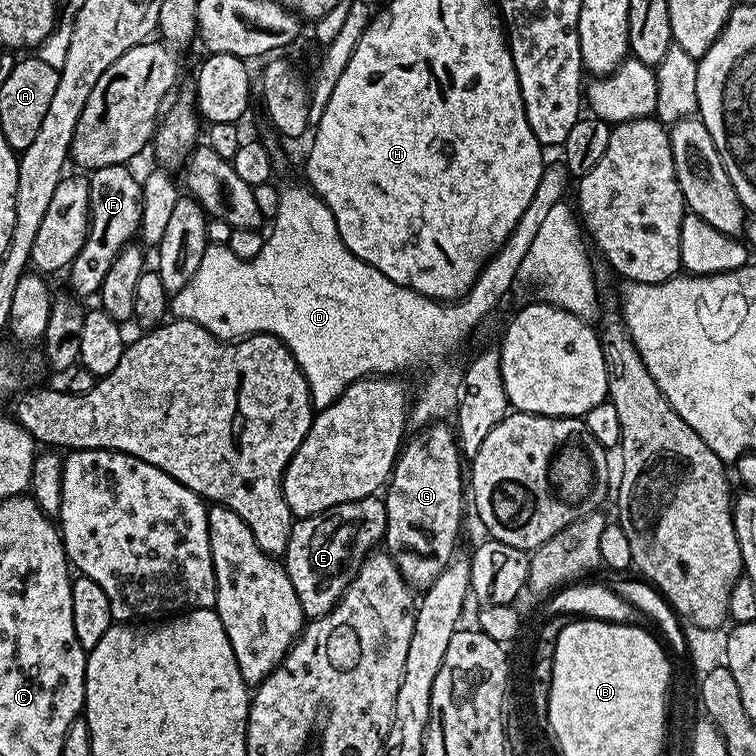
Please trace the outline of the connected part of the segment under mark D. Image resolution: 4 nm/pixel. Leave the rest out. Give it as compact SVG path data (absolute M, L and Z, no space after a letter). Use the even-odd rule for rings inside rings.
M549 163L542 174L542 182L538 182L538 190L534 190L534 198L530 198L530 206L526 206L526 210L522 213L522 218L518 218L518 226L514 226L514 230L508 235L508 241L503 244L500 251L484 265L484 270L481 272L472 289L466 293L460 300L451 302L441 302L439 300L431 300L429 296L420 296L412 288L404 288L398 282L390 282L390 278L386 278L386 274L382 274L378 270L374 270L374 266L370 266L366 262L362 262L349 248L342 242L342 238L338 234L338 226L334 222L334 214L330 214L330 210L326 206L326 202L320 199L311 188L301 186L301 188L280 188L280 205L278 206L278 214L271 221L272 233L267 233L262 250L258 254L258 258L253 260L243 260L242 258L234 258L234 254L228 249L227 244L209 244L206 254L202 258L202 266L198 266L198 274L194 274L194 278L190 278L190 282L186 282L186 286L182 286L182 290L178 290L170 300L170 312L173 317L189 320L190 322L198 322L210 334L214 334L220 340L237 341L243 340L245 336L257 336L265 332L271 336L276 336L287 346L290 354L294 354L294 358L298 362L298 366L302 370L302 374L308 383L308 393L312 399L313 409L319 410L330 406L335 402L344 391L347 390L356 380L362 380L370 376L390 376L393 374L404 374L407 368L420 368L423 364L432 364L439 356L444 356L447 352L452 352L496 307L500 304L500 299L507 294L512 288L512 283L517 283L519 266L522 265L522 258L526 255L526 250L530 249L530 242L537 235L541 223L548 216L549 211L554 207L555 203L563 201L566 194L564 191L568 188L570 177L567 168L563 163Z

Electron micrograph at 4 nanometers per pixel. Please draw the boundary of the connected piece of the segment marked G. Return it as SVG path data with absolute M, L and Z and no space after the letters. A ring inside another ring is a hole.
M432 422L424 426L421 432L413 436L411 433L407 437L392 468L392 475L388 478L382 496L386 506L386 534L382 544L398 566L402 578L414 590L429 588L457 555L456 539L460 536L460 523L464 520L464 500L466 504L466 476L460 473L460 464L462 457L453 429L449 425L447 428L444 422Z

